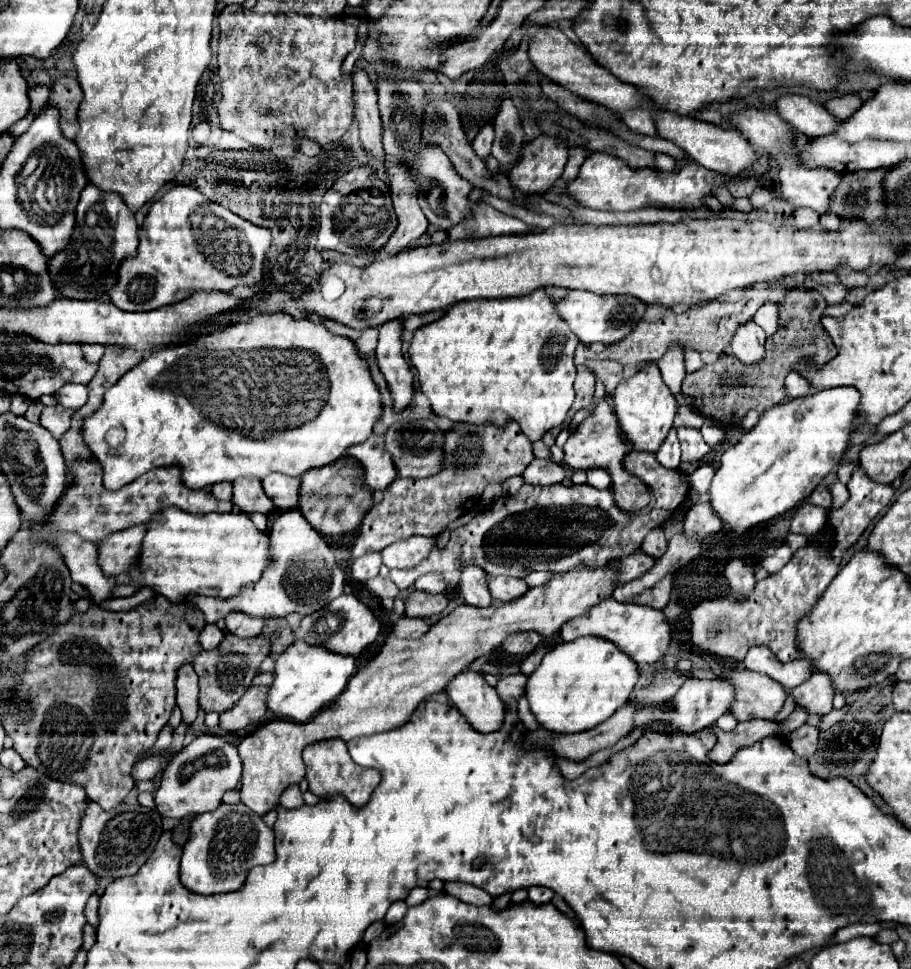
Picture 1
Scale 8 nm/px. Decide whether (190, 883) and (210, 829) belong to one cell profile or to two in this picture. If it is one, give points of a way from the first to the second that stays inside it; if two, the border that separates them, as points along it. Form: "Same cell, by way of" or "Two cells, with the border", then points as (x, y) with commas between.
Same cell, by way of (191, 860)

